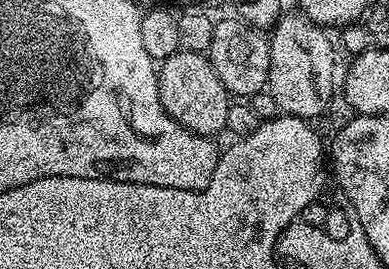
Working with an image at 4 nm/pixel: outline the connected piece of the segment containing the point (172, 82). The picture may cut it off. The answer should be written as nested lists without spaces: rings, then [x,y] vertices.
[[[177,51],[165,61],[162,61],[157,68],[159,74],[159,101],[164,110],[181,126],[193,130],[199,136],[218,137],[217,134],[226,129],[229,118],[229,106],[233,100],[221,86],[221,78],[217,78],[217,70],[213,70],[211,61],[202,52]]]

